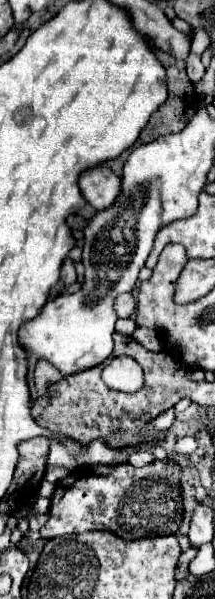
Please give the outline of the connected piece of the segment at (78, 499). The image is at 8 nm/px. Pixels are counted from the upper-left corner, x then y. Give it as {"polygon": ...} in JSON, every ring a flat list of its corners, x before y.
{"polygon":[[174,456,154,460,144,468,130,464,112,466,84,466,70,472,56,484,50,504,50,520,42,526,40,536,50,540,54,536,82,534,90,530,108,530,122,540,152,538,176,534,184,518,180,466]]}

